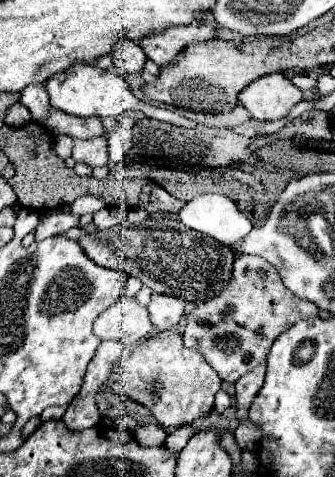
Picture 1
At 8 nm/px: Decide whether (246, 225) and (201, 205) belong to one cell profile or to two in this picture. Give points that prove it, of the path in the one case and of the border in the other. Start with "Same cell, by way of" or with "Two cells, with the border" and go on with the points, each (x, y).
Same cell, by way of (222, 216)

